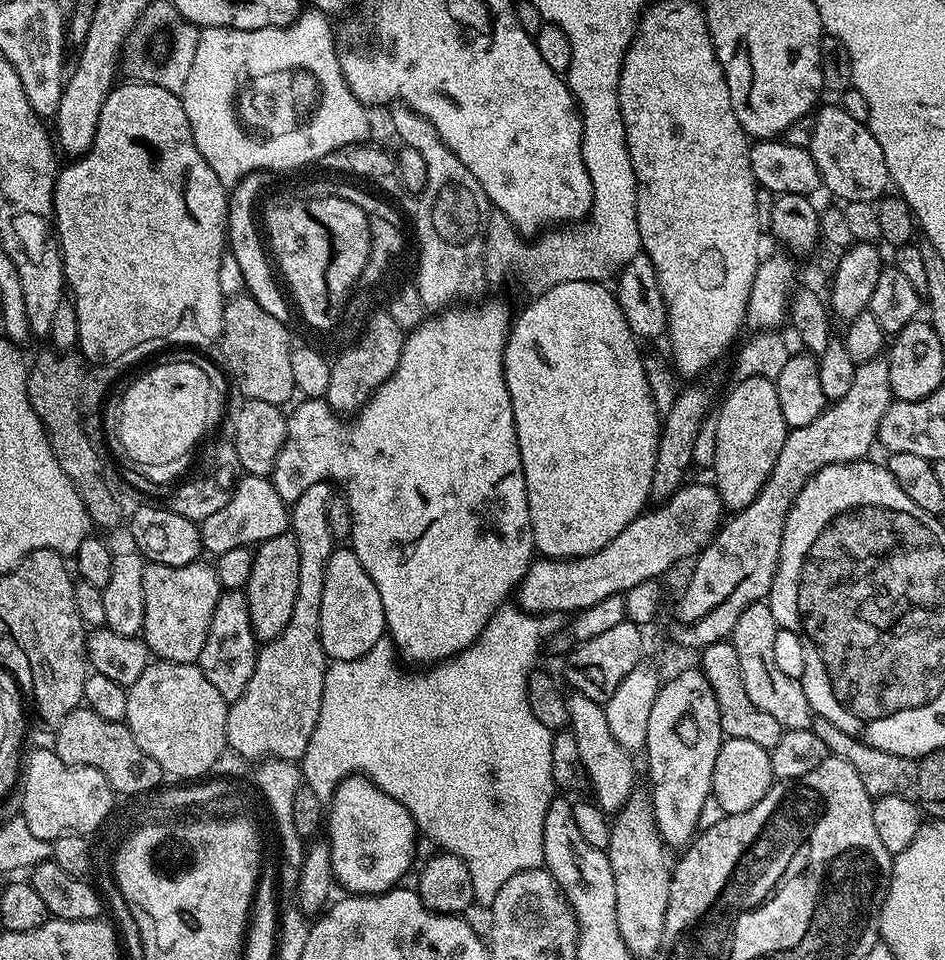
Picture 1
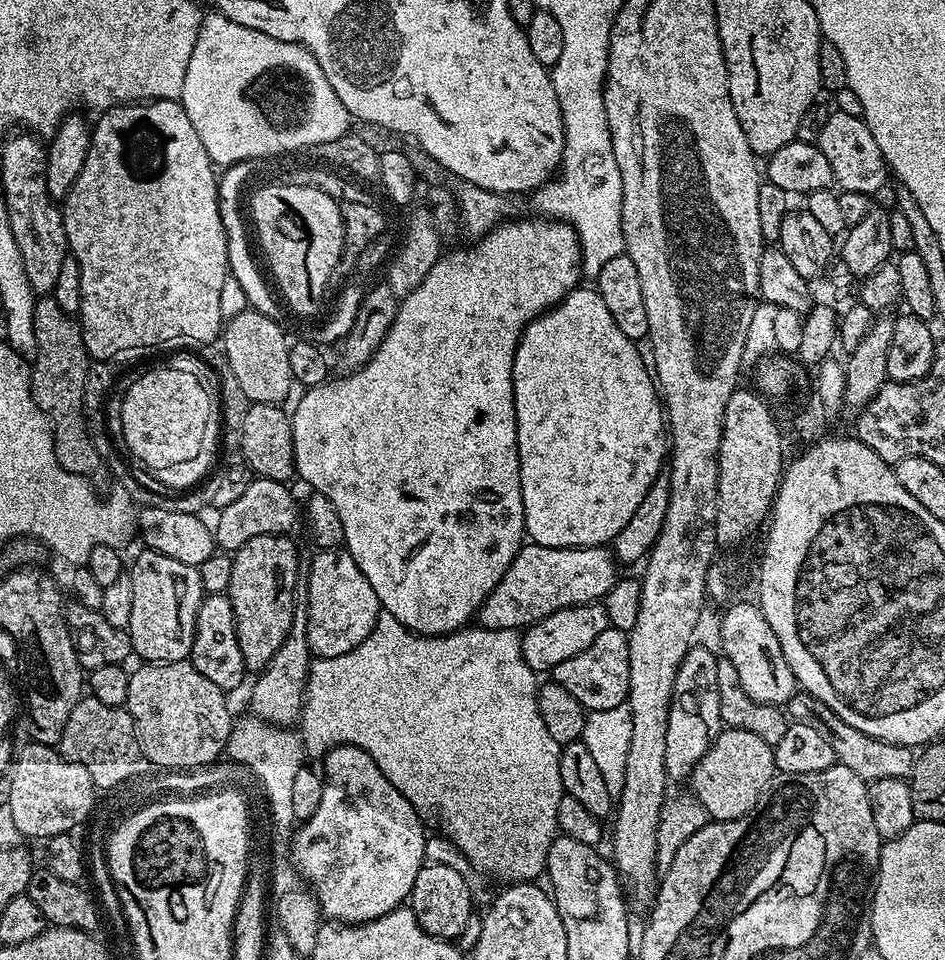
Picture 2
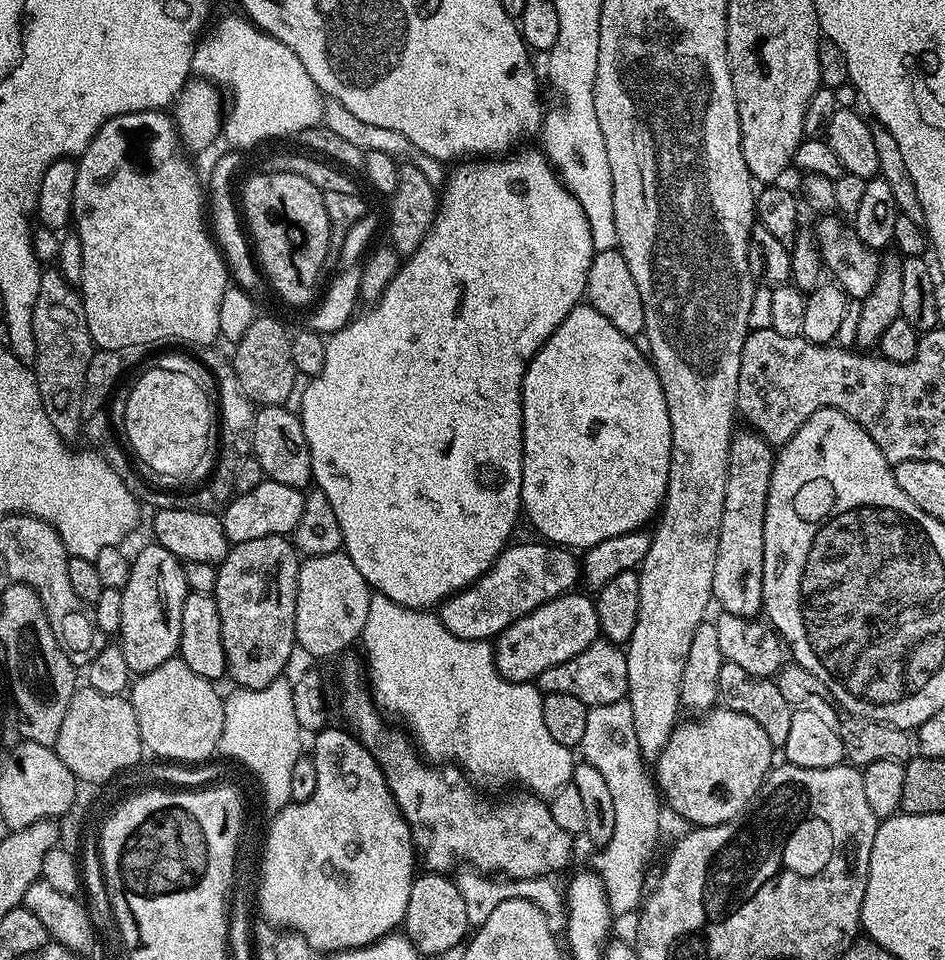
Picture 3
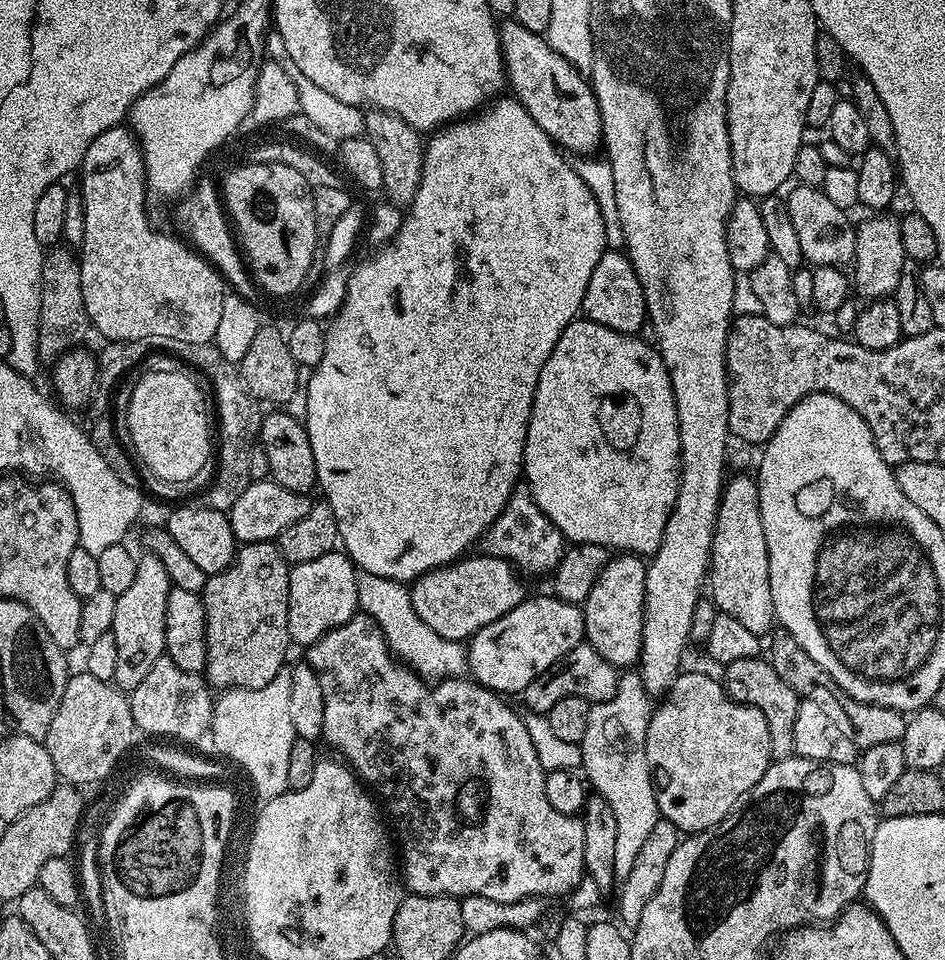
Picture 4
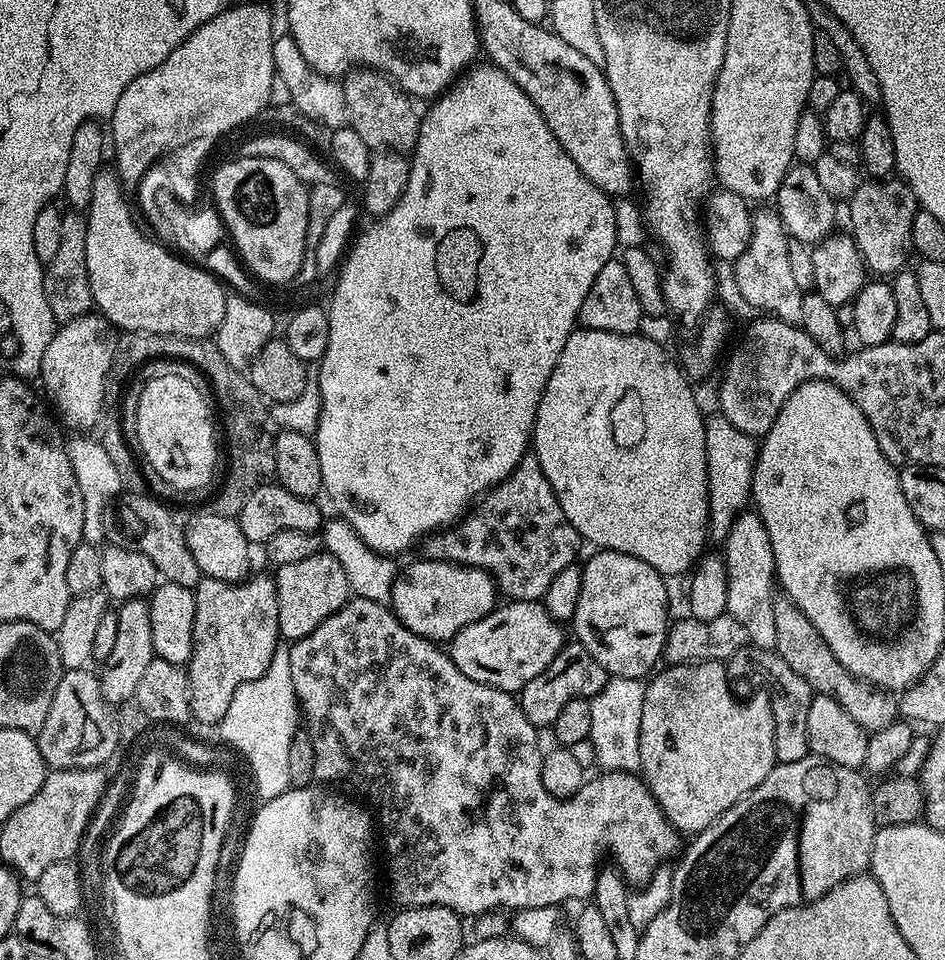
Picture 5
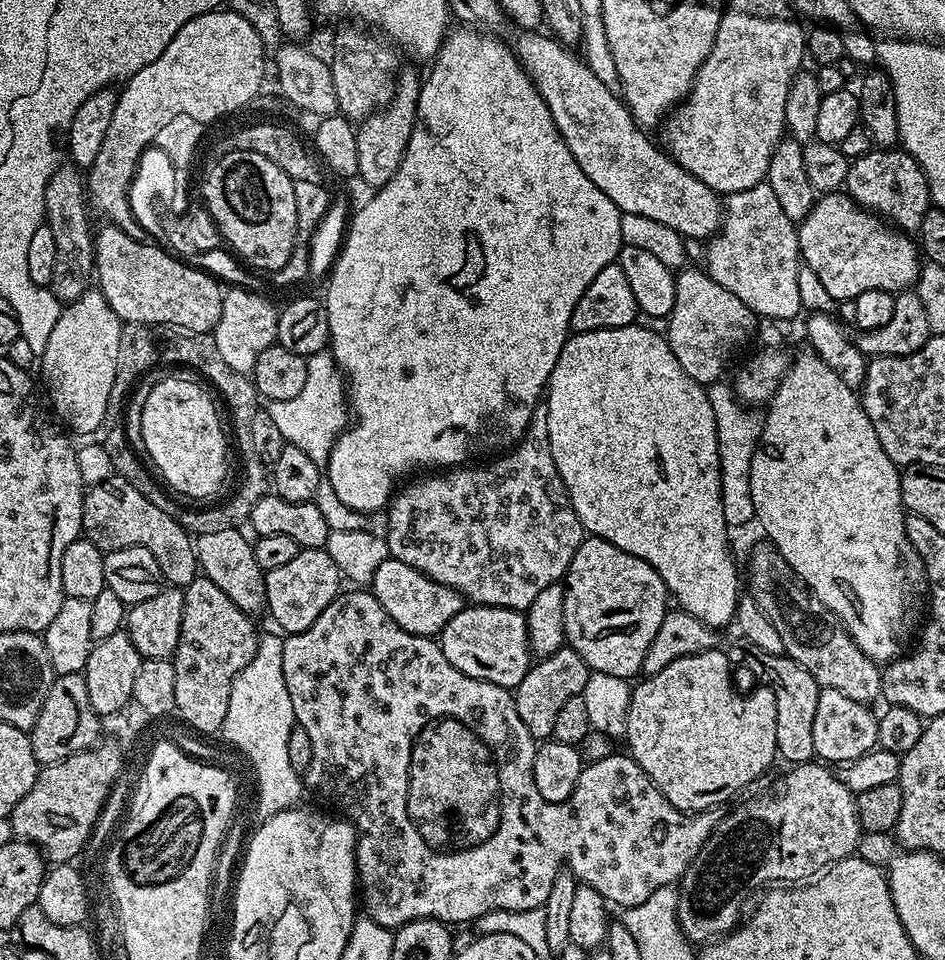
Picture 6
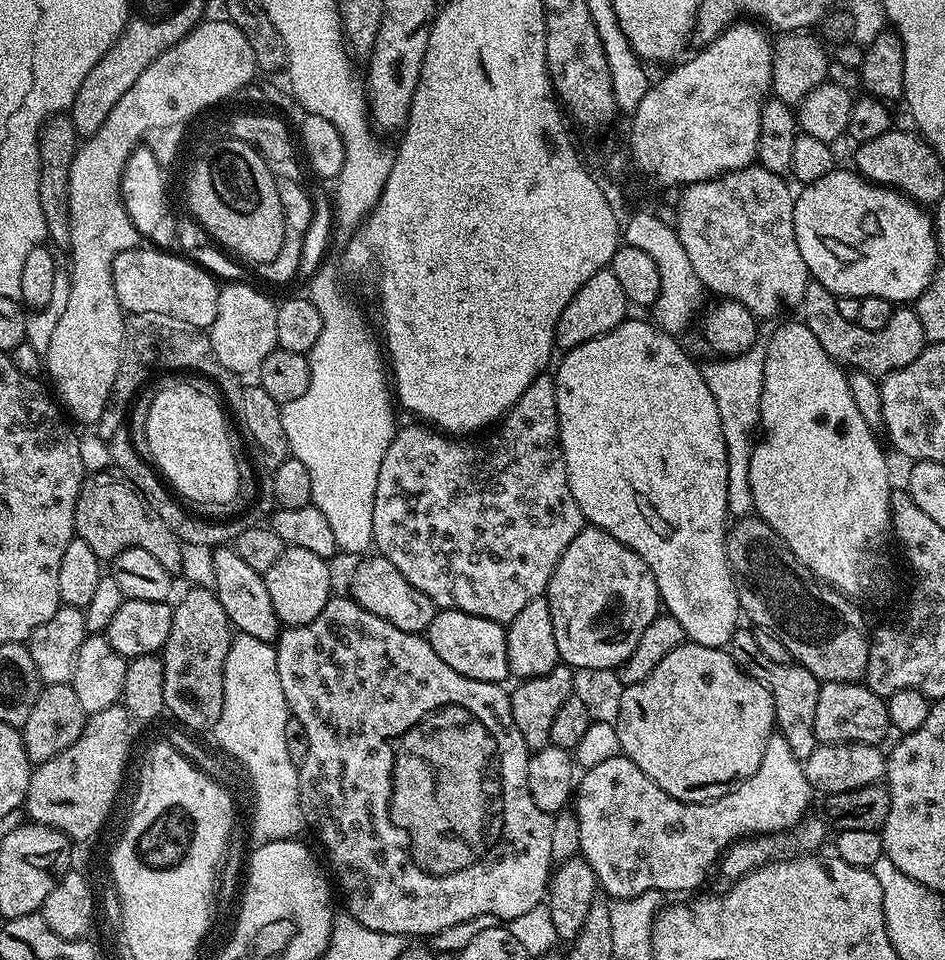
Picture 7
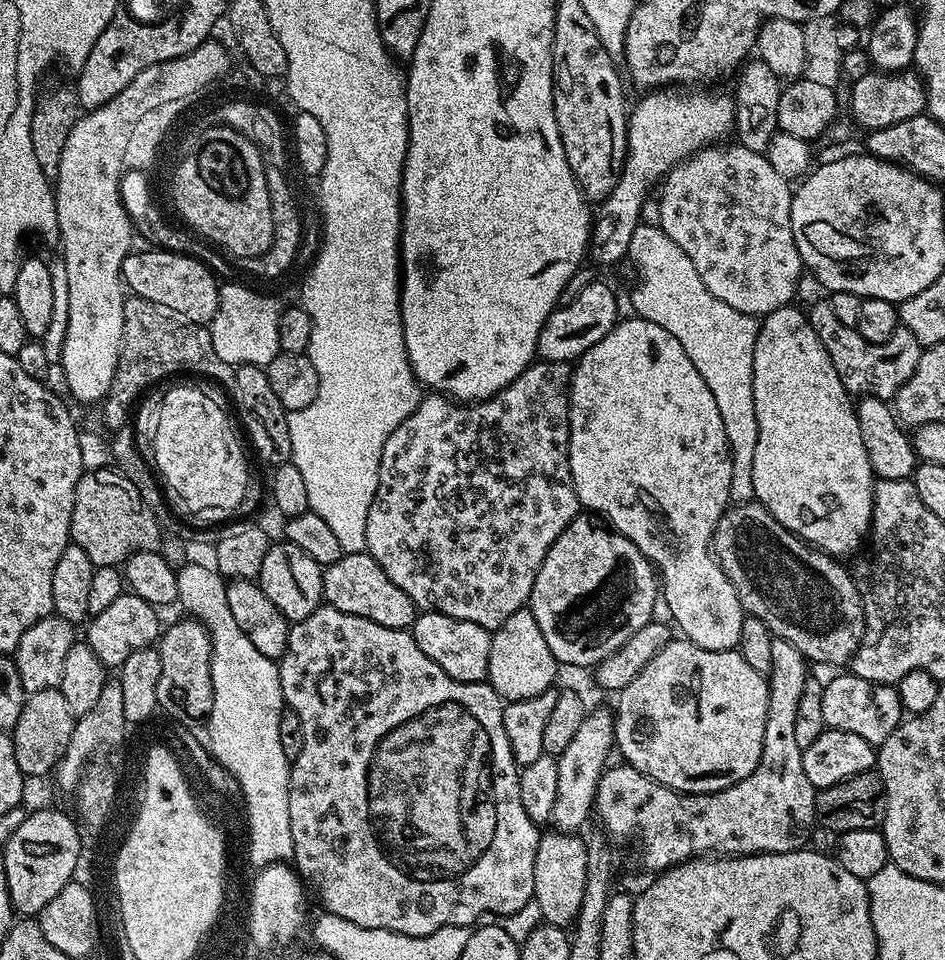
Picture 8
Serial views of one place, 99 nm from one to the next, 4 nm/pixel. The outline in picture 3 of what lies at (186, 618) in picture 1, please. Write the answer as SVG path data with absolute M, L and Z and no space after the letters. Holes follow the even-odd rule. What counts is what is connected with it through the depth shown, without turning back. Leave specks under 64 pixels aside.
M149 542L137 556L131 557L132 569L126 586L120 589L122 594L122 626L118 633L118 643L126 658L126 666L134 674L154 670L154 666L162 666L162 662L173 659L180 651L182 638L182 602L186 602L189 594L184 564L170 550L161 544Z

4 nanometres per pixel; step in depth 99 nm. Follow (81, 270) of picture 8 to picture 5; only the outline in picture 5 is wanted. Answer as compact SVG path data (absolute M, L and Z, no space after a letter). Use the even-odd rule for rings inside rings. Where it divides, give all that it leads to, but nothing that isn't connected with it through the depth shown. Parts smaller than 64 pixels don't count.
M244 4L241 8L225 7L214 18L187 36L180 45L154 70L144 72L118 98L110 117L110 148L116 151L114 171L125 189L136 190L147 171L161 158L167 157L164 148L184 140L184 136L204 136L204 132L230 133L231 128L252 120L269 107L272 99L272 82L276 76L272 43L272 16L260 4ZM79 316L59 325L50 338L50 346L39 353L40 380L48 391L50 404L52 399L51 407L59 423L65 429L77 428L84 432L87 428L95 429L99 425L99 412L103 410L103 392L114 359L117 335L117 329L112 327L105 316Z

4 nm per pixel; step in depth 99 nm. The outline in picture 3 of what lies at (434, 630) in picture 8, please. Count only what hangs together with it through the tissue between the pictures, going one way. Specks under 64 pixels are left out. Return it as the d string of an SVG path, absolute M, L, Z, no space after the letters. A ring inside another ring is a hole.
M573 590L554 598L538 606L538 610L518 618L518 622L495 637L494 651L498 671L514 682L536 682L542 673L550 670L550 666L558 666L558 662L566 662L582 654L582 650L586 650L586 646L590 646L601 635L595 599L583 594L588 595Z

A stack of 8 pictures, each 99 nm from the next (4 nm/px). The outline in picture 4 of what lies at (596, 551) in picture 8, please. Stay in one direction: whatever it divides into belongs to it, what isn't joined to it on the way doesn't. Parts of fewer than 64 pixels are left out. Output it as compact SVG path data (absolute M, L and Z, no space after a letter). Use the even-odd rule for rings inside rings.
M616 554L608 561L602 574L596 576L590 594L584 599L584 640L606 658L617 670L637 663L642 650L644 599L648 564L636 554Z

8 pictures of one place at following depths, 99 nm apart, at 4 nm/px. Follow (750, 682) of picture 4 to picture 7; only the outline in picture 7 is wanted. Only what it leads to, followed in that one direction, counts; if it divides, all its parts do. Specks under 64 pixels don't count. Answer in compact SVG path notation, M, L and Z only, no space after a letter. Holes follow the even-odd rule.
M737 627L735 634L732 636L732 641L726 645L726 650L746 675L754 677L755 680L762 682L770 690L774 710L776 711L775 727L778 729L778 734L782 738L786 738L790 750L794 750L794 758L798 758L802 762L806 758L810 758L810 754L814 754L818 743L814 732L814 709L818 707L820 689L816 686L811 688L811 684L814 684L814 677L805 668L793 666L791 663L783 664L774 658L770 658L770 654L766 654L766 650L762 650L758 646L756 632L751 627L748 627L749 629L744 627Z

